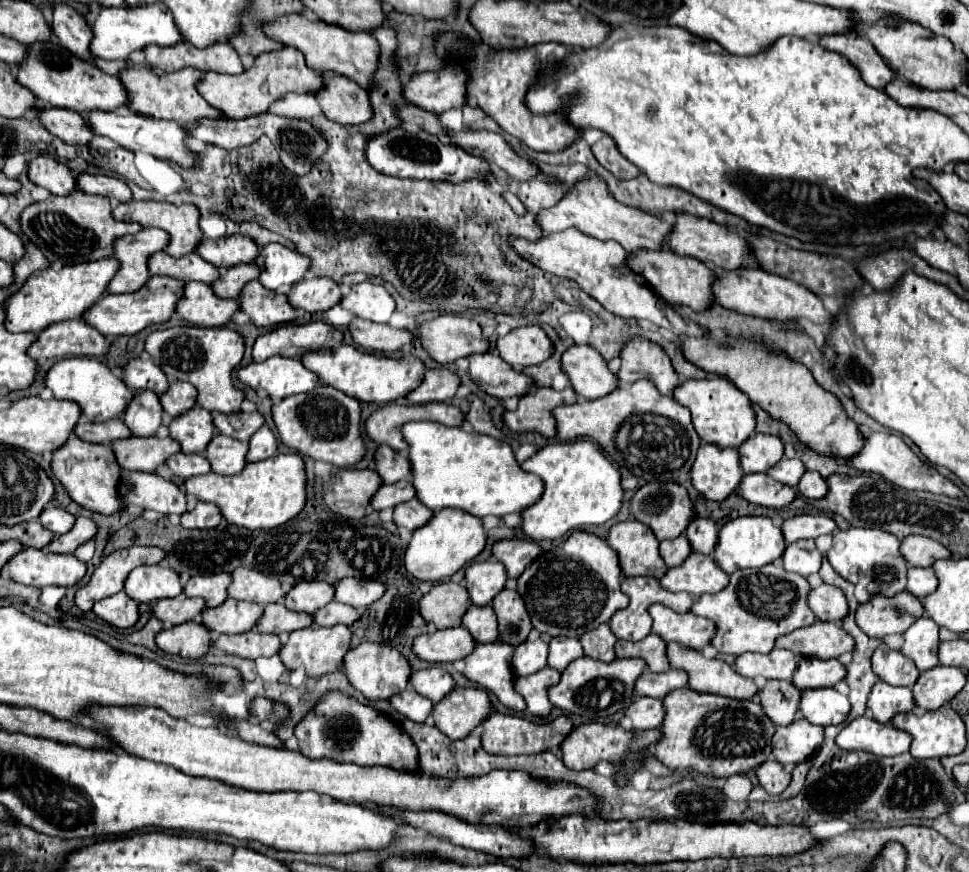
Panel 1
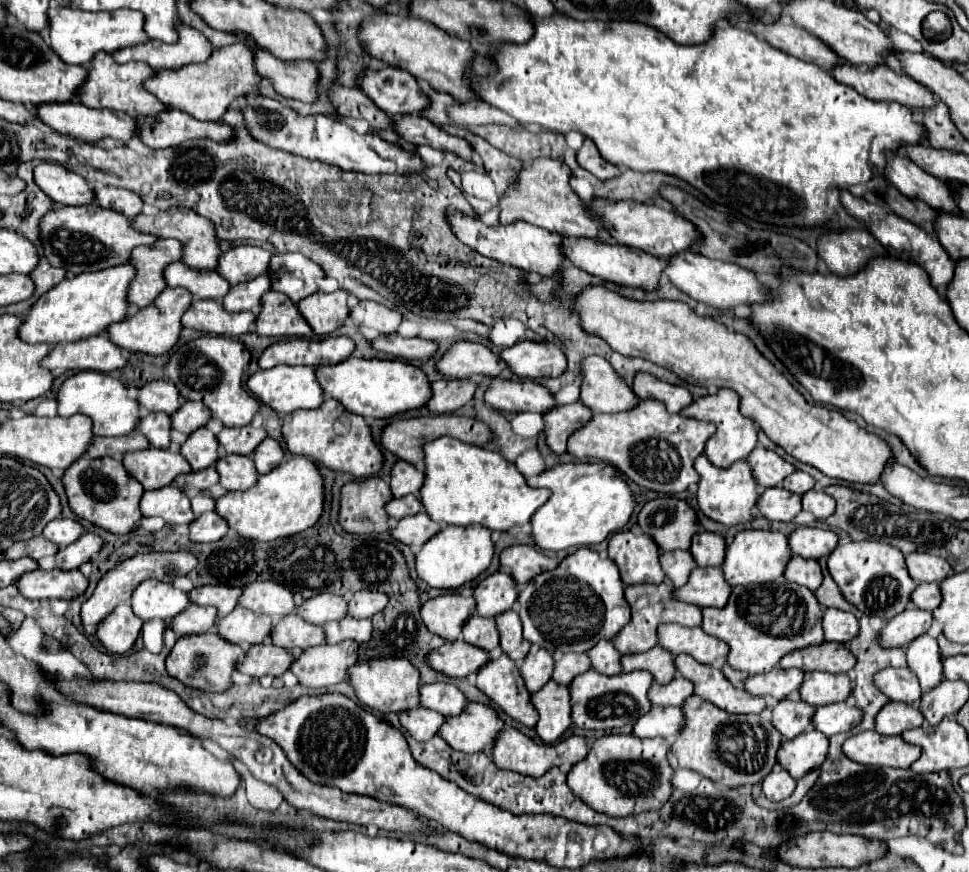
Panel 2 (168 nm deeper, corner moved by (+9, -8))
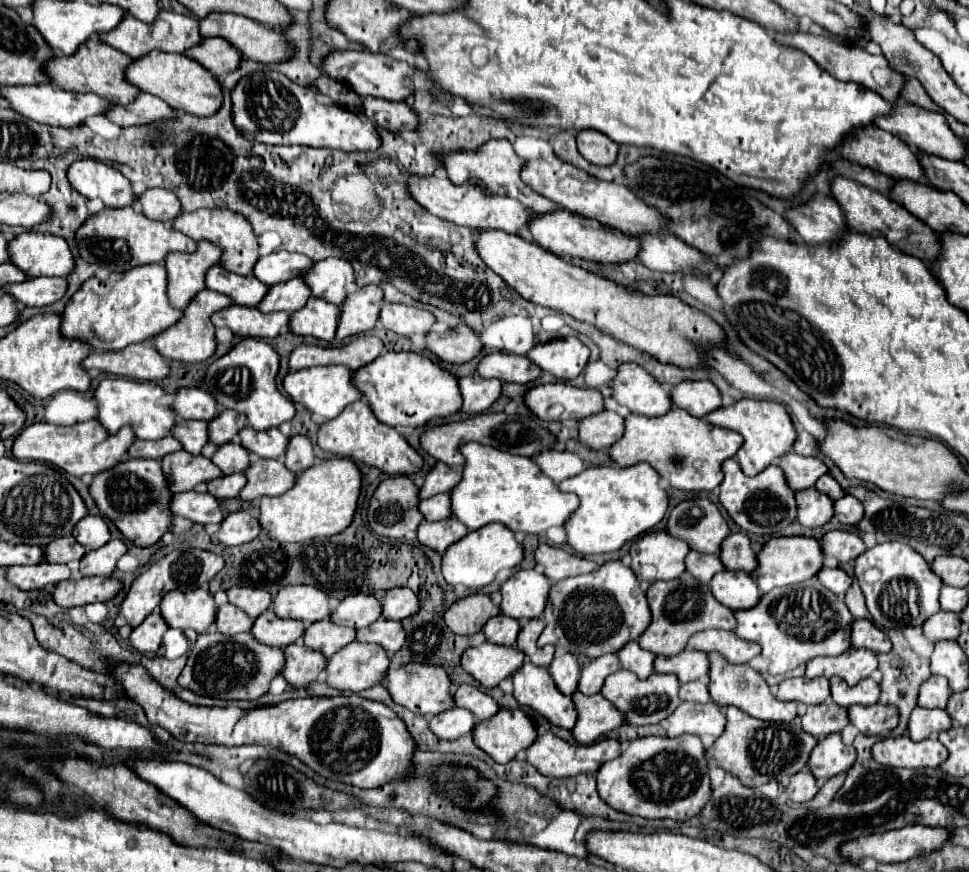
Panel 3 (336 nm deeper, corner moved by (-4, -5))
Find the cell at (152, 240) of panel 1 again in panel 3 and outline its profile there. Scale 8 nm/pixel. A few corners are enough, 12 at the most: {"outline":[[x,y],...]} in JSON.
{"outline":[[199,241],[195,253],[169,253],[169,301],[185,309],[205,289],[223,249]]}

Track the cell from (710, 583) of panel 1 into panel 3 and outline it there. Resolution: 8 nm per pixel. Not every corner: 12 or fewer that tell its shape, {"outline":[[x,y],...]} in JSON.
{"outline":[[747,571],[717,573],[709,587],[729,609],[763,597]]}

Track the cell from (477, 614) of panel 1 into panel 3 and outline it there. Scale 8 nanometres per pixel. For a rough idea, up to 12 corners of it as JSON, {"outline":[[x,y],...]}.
{"outline":[[491,617],[483,627],[487,641],[515,645],[517,619]]}

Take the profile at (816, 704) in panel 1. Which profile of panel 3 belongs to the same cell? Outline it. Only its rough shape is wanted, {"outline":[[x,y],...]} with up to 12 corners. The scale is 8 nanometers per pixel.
{"outline":[[853,705],[851,723],[865,735],[899,725],[893,705]]}

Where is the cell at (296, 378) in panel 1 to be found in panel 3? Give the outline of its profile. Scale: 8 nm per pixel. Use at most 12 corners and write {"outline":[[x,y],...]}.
{"outline":[[345,365],[289,373],[287,395],[317,423],[335,419],[363,393]]}

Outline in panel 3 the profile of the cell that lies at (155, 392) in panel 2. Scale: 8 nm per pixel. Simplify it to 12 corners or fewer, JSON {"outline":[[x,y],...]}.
{"outline":[[179,389],[179,419],[211,421],[217,401],[203,389]]}

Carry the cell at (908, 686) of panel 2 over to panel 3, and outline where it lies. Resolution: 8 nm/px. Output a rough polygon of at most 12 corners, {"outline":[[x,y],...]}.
{"outline":[[933,675],[921,685],[919,707],[945,709],[947,679]]}

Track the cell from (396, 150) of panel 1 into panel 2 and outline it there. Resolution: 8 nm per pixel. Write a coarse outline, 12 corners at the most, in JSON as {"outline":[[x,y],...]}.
{"outline":[[264,98],[256,140],[362,174],[422,172],[420,154]]}

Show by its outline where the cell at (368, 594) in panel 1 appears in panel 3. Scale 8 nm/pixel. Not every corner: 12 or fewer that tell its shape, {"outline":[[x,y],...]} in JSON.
{"outline":[[409,587],[383,597],[383,617],[403,621],[421,609]]}

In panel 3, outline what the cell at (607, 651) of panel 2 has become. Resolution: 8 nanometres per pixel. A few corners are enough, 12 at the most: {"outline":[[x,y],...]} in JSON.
{"outline":[[635,641],[617,653],[621,667],[647,679],[655,653]]}

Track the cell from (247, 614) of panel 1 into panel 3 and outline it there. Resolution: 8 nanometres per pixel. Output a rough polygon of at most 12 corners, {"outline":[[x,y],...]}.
{"outline":[[273,609],[255,619],[257,641],[283,649],[303,637],[305,623]]}

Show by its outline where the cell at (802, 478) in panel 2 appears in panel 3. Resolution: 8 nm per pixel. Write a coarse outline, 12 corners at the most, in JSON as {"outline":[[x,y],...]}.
{"outline":[[823,475],[817,485],[819,491],[831,499],[845,497],[841,485],[831,477]]}

